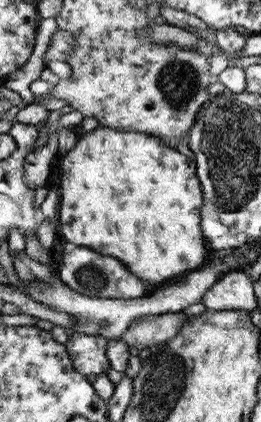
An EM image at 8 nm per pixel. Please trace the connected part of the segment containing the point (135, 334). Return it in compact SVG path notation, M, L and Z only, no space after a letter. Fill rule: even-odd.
M183 311L149 315L131 324L120 340L139 350L161 346L177 335L187 319L188 316Z

